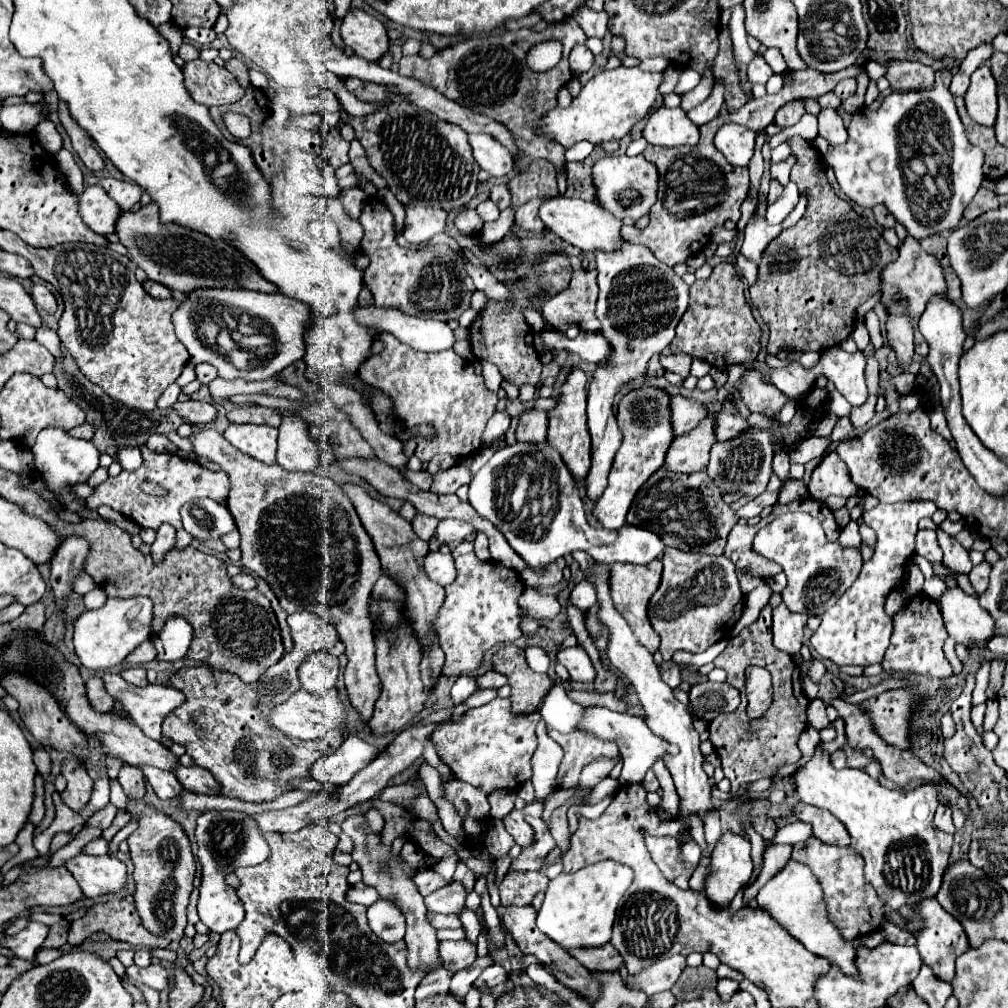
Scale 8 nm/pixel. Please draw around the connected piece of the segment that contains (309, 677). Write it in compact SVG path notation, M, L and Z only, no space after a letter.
M312 653L298 669L302 689L308 693L324 693L336 687L338 679L338 659L330 653Z

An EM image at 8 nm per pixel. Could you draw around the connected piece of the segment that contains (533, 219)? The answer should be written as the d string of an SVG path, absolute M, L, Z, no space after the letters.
M540 195L540 197L530 199L522 207L518 207L516 225L526 229L526 231L530 231L530 233L542 233L544 231L544 223L538 217L538 209L540 209L540 203L544 203L544 199L550 199L550 197L548 195Z

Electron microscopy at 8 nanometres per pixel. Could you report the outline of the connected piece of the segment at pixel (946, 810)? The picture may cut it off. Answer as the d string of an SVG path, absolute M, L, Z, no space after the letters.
M938 805L936 809L936 817L934 817L934 825L944 831L944 833L954 833L956 827L952 823L952 809L946 805Z

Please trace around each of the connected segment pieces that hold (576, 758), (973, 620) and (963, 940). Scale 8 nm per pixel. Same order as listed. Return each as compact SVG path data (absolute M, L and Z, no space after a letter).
M548 731L548 735L564 749L564 757L558 771L558 787L568 789L576 785L580 771L584 765L588 765L592 759L606 755L616 757L618 749L616 743L608 743L604 739L596 739L596 735L586 731L572 731L568 735L560 735L558 731Z
M946 587L938 607L944 619L944 627L956 643L978 651L992 637L992 617L978 605L978 599L966 595L960 587Z
M922 899L922 907L920 907L920 919L924 923L924 931L918 933L918 951L922 955L922 961L926 965L930 965L930 969L934 971L934 975L942 981L952 981L954 979L954 961L958 955L966 953L970 943L968 937L964 933L964 927L960 925L960 921L956 917L952 917L948 911L944 911L940 907L940 903L936 899Z

